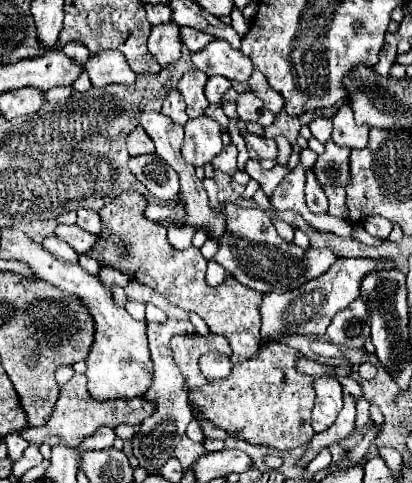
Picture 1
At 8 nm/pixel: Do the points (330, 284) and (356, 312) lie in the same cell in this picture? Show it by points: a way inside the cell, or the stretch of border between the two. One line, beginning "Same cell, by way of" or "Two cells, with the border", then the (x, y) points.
Two cells, with the border (325, 337), (332, 318), (359, 297)

